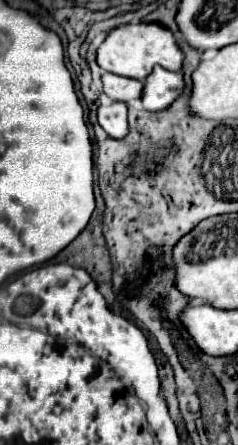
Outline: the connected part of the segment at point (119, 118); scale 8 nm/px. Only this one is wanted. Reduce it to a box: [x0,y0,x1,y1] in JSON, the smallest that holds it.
[98,103,128,139]

